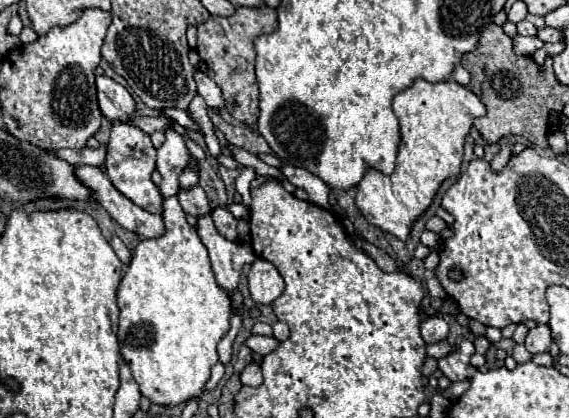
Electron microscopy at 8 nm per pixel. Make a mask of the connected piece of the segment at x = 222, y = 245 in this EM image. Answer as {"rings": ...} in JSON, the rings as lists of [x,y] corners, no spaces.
{"rings":[[[209,215],[197,217],[197,233],[209,251],[217,283],[229,293],[235,291],[239,285],[239,275],[243,265],[253,263],[257,259],[251,245],[223,239],[223,235],[217,231]]]}

